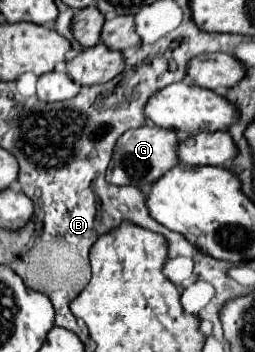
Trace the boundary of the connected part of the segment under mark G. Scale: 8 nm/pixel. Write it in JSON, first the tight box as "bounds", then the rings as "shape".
{"bounds":[107,127,177,191],"shape":[[[139,127],[129,129],[117,139],[117,153],[113,151],[107,181],[113,185],[133,185],[141,191],[155,183],[161,175],[165,175],[173,165],[177,165],[177,135],[175,131],[161,129],[161,127]]]}

